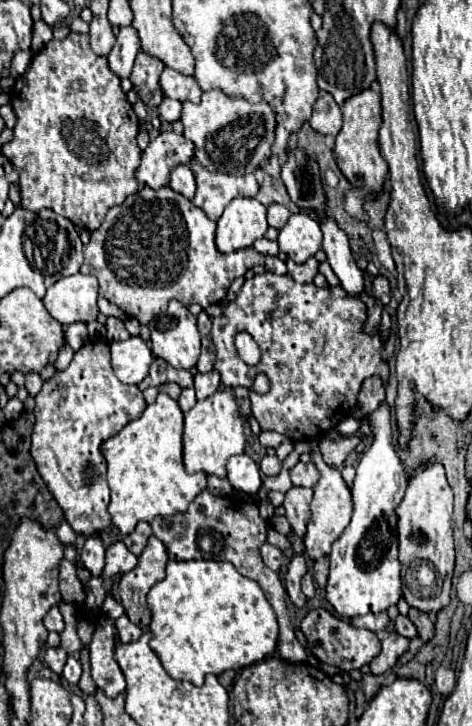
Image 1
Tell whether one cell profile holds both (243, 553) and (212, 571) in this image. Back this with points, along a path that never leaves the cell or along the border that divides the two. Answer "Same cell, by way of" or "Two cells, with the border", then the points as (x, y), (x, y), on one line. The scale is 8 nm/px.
Two cells, with the border (169, 559), (177, 561), (217, 560), (231, 562), (242, 576), (255, 580), (260, 585), (260, 588), (263, 588), (269, 602)

